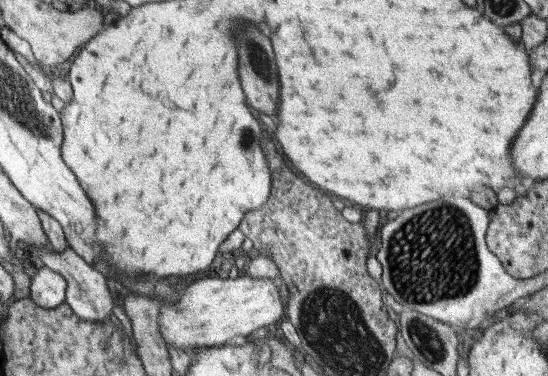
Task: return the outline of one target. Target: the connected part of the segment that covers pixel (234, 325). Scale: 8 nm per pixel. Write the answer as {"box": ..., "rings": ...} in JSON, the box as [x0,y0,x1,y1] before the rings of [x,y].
{"box":[160,275,286,354],"rings":[[[250,275],[228,280],[210,277],[199,279],[182,291],[178,301],[160,307],[160,334],[167,346],[187,354],[208,346],[223,345],[233,336],[258,336],[266,326],[277,328],[282,315],[286,314],[280,299],[281,285],[282,282],[274,279],[252,278]]]}

